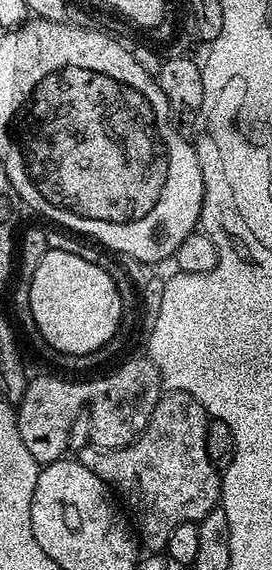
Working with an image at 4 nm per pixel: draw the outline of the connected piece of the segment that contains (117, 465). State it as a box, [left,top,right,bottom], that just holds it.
[76,391,222,552]

